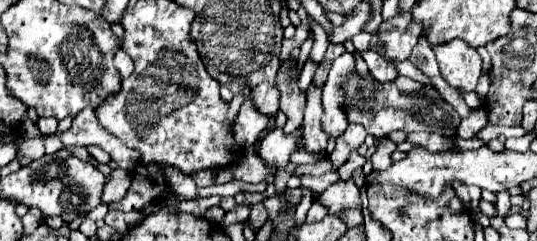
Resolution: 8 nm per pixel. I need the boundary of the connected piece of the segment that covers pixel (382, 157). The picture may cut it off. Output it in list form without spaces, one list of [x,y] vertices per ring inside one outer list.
[[[387,138],[381,140],[381,146],[377,148],[377,152],[371,156],[371,162],[373,162],[373,168],[377,170],[385,170],[385,166],[391,164],[391,154],[395,150],[395,144]]]

